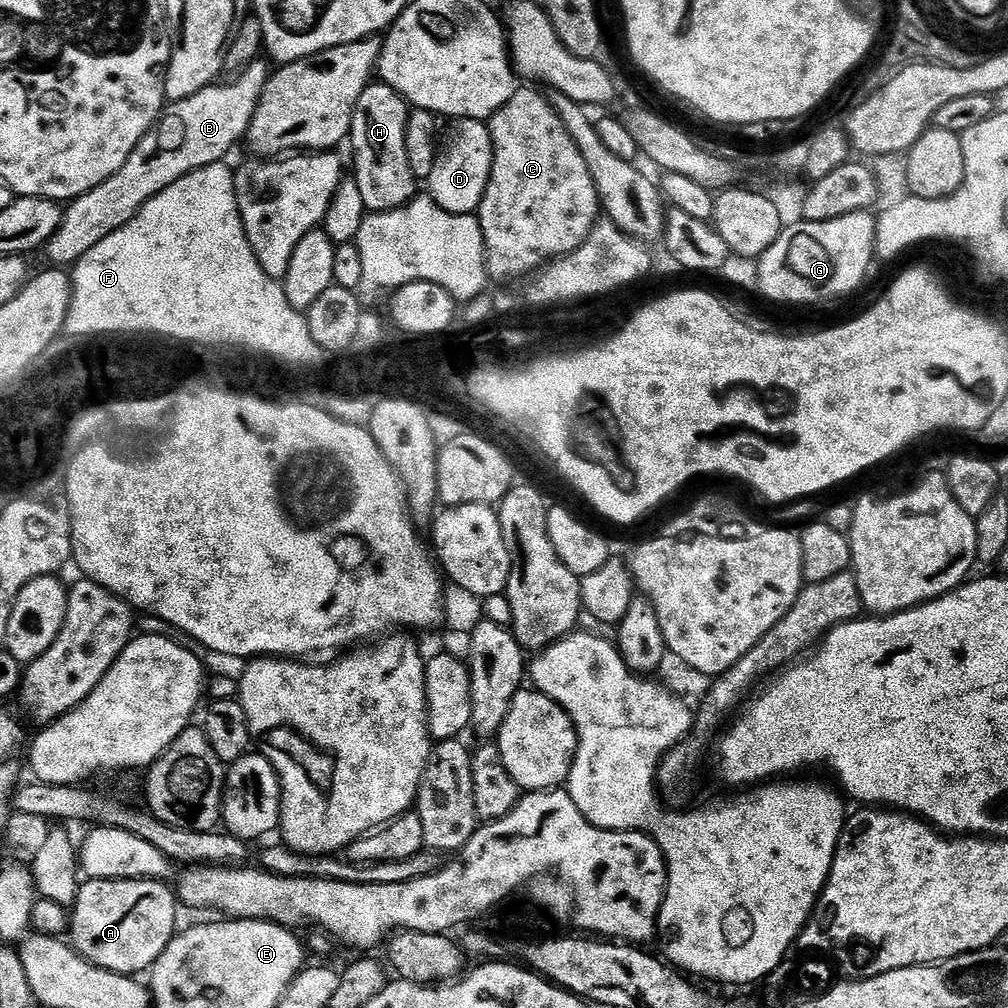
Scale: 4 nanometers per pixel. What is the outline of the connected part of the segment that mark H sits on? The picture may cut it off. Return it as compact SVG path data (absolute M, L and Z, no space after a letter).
M383 82L369 83L356 103L350 133L352 156L356 159L354 179L358 190L362 190L362 202L369 213L402 208L417 195L418 181L410 170L410 158L406 158L409 111L408 101Z

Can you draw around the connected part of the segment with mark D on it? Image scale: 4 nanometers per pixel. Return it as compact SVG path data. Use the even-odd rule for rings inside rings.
M453 119L449 124L452 125L445 132L443 129L436 150L434 170L430 170L426 181L426 192L434 203L442 206L442 210L450 214L471 216L479 209L490 182L494 162L492 135L488 124L482 120Z

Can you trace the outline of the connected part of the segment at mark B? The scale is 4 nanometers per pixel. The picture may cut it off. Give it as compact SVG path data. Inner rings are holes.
M257 58L243 65L241 72L244 73L229 84L213 82L190 98L169 103L155 126L140 139L122 167L106 178L106 182L94 186L94 190L82 194L63 209L58 230L46 245L48 264L75 265L91 248L98 246L102 238L126 226L126 222L136 216L141 206L178 182L178 178L199 168L221 163L225 159L224 155L240 139L243 141L247 137L248 127L260 104L260 96L268 85L270 68L262 61Z

